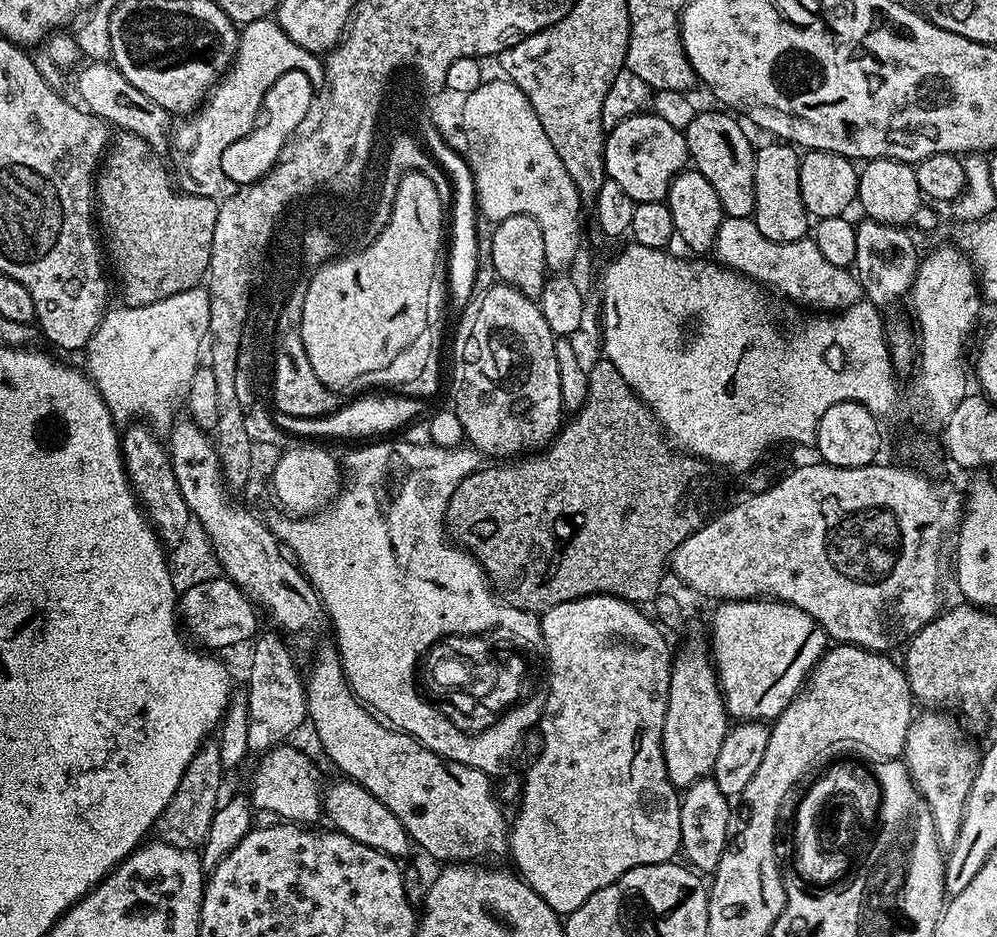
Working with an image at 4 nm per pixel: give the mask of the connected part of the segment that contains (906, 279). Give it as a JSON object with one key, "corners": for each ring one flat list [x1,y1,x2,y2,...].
{"corners":[[867,218,861,221,856,224,854,275,860,282,863,295,877,308,884,310,887,304,896,304,911,293,922,256,916,253,916,244,907,227]]}

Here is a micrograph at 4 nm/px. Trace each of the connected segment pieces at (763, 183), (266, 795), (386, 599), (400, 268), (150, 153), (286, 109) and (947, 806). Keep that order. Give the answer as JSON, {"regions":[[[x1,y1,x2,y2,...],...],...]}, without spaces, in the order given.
{"regions":[[[772,142,755,149,754,198,756,210,754,219,758,230,774,242,794,242,805,239,810,232,810,217,802,202,802,190,798,186,798,170,801,153,787,142]],[[288,742,272,748,259,757,256,773,252,776,250,799,253,809,271,812,273,817,305,826,315,825,322,816,322,783,320,772,312,765,312,760,304,752]],[[380,438,375,442,365,443,365,448,356,448,348,456,348,468,352,473,347,473,346,483,336,493,334,499,327,506,320,509,319,512,313,512,306,516,293,518,288,514,279,514,273,520,270,520,270,527,276,539,281,545,294,557,295,563,301,572,307,576,312,587,315,588,320,595,320,602,324,606,327,619,332,620,332,624,336,627,335,647,340,654,340,665,344,671,344,676,348,679,348,684,352,688,352,692,365,708,376,713,381,720,387,722,391,727,399,728,401,732,407,736,413,736,415,740,422,746,429,748,436,755,444,757,446,760,453,760,459,764,465,764,471,768,477,768,486,773,490,778,497,778,507,772,510,766,510,760,516,752,516,748,520,744,520,740,524,732,531,727,534,728,543,715,545,702,548,700,547,691,537,691,534,697,529,697,523,703,522,709,517,712,504,713,498,723,492,724,486,731,479,734,465,734,457,724,453,724,450,718,443,716,433,704,426,702,421,696,420,691,416,689,418,682,418,670,422,667,424,659,428,654,428,649,436,644,440,638,448,634,452,634,452,630,458,630,458,625,462,626,462,630,484,630,490,628,494,624,506,624,510,630,514,630,518,634,518,640,526,640,528,648,534,650,544,650,544,635,540,629,540,621,535,615,523,612,521,608,512,608,509,604,504,603,503,599,494,591,493,585,490,583,488,575,484,573,484,567,474,559,469,552,465,552,463,548,450,542,446,535,446,525,444,522,444,511,448,509,448,500,454,494,454,490,465,480,471,472,477,471,482,464,481,453,477,452,471,446,459,446,455,448,436,447,431,442,424,444,411,444,408,440,394,440,398,438]],[[408,172,401,179,398,186,397,196,394,198,393,210,381,232,374,236,371,242,365,243,359,250,353,251,353,256,332,258,320,267,317,267,312,278,307,281,306,302,302,307,301,334,302,342,305,344,306,355,310,360,310,365,319,376,324,376,324,380,331,382,335,388,356,388,364,386,366,389,372,384,372,380,388,380,394,378,394,369,400,366,400,356,404,353,405,346,410,346,411,340,417,340,420,336,420,327,426,322,426,314,430,311,432,302,432,289,438,273,434,270,436,260,436,240,442,235,440,223,446,220,446,206,442,198,438,198,436,188,425,178,423,174]],[[132,132,117,133,102,157,94,181,94,200,98,205,102,240,107,255,108,252,112,255,120,288,124,291,123,303,130,308,146,306,150,302,158,302,162,298,197,287,205,279,210,262,210,246,214,242,214,226,220,213,217,201,205,196,191,196,183,190,175,192,172,189,173,177,172,180,168,177,169,165,160,161,160,155,159,151]],[[287,71,268,87,261,100,260,118,264,122,243,133,224,151,225,161,232,160,268,160,275,162,288,141,297,133,300,124,307,118,314,100,316,86,310,77,301,71]],[[924,710,912,721,904,743,903,764,912,776,912,783,932,811,936,834,940,843,951,846,958,838,963,820,964,803,970,794,971,783,979,769,981,749,964,740,960,728,951,720,951,715,940,710]]]}

